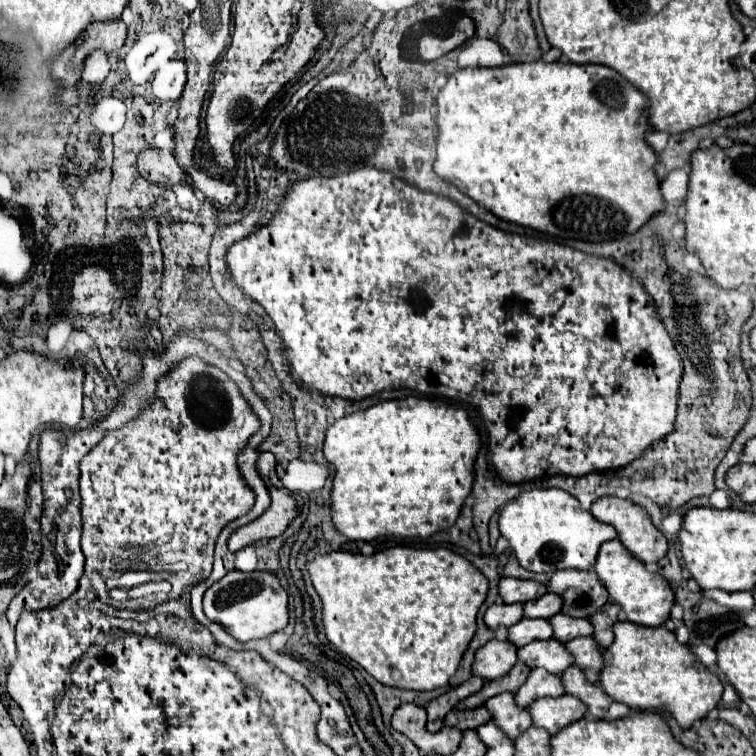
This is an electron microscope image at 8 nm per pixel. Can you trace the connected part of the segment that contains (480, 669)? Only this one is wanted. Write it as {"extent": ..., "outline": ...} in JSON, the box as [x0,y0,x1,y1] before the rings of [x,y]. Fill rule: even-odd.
{"extent":[472,640,516,682],"outline":[[[490,640],[486,646],[478,648],[472,662],[472,676],[482,678],[484,682],[492,682],[516,664],[516,646],[512,646],[508,640],[498,642]]]}

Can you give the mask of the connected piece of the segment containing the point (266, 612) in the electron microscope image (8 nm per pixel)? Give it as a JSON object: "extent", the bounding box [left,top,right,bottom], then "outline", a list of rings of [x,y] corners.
{"extent":[204,570,288,642],"outline":[[[232,570],[204,592],[204,614],[212,622],[228,628],[240,642],[268,638],[270,634],[284,630],[288,624],[288,594],[270,572],[256,570],[246,574]]]}

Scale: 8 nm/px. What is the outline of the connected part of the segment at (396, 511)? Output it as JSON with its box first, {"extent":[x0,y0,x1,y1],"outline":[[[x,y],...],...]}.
{"extent":[324,396,480,540],"outline":[[[408,396],[404,400],[390,400],[390,402],[382,402],[382,404],[368,408],[368,410],[360,410],[360,412],[354,412],[354,414],[348,414],[348,416],[336,420],[336,424],[332,424],[328,428],[326,440],[324,440],[324,458],[330,466],[336,468],[336,474],[332,480],[332,492],[330,492],[332,522],[334,522],[336,530],[350,540],[374,540],[378,536],[404,536],[404,538],[422,536],[422,538],[428,538],[440,530],[450,528],[460,514],[464,498],[470,494],[472,480],[474,480],[472,466],[474,466],[478,450],[480,450],[480,436],[478,436],[476,428],[470,424],[466,410],[460,406],[450,406],[444,402],[428,400],[428,398]]]}

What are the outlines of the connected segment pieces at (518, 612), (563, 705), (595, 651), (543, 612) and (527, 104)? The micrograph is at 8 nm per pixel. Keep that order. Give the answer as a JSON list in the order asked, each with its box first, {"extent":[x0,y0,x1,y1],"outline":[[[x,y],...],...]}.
[{"extent":[484,604,522,630],"outline":[[[492,604],[486,614],[484,622],[490,630],[498,630],[500,626],[510,628],[512,624],[522,620],[522,604]]]},{"extent":[528,694,586,736],"outline":[[[564,694],[558,698],[544,698],[536,700],[536,704],[528,706],[528,712],[532,716],[532,724],[536,728],[544,728],[546,732],[552,732],[552,736],[566,728],[572,722],[578,722],[586,708],[580,700]]]},{"extent":[566,636,602,684],"outline":[[[582,636],[582,638],[570,640],[566,644],[566,650],[574,656],[574,664],[582,668],[586,680],[596,684],[598,672],[602,668],[602,654],[600,654],[600,648],[596,646],[596,642],[590,636],[588,638]]]},{"extent":[524,592,562,620],"outline":[[[546,592],[542,598],[530,600],[524,604],[524,618],[550,620],[556,612],[560,612],[560,606],[562,606],[562,598],[552,592]]]},{"extent":[434,62,664,242],"outline":[[[524,62],[524,64],[508,64],[500,68],[458,68],[448,76],[446,86],[436,96],[438,116],[438,138],[436,138],[436,162],[434,172],[460,188],[466,196],[470,196],[474,202],[480,202],[486,210],[496,214],[498,218],[506,222],[514,222],[520,226],[528,226],[546,234],[562,236],[562,238],[580,238],[590,242],[600,242],[608,238],[622,238],[632,232],[636,232],[642,224],[648,222],[648,218],[664,208],[664,198],[658,190],[658,178],[654,174],[656,154],[648,148],[644,140],[644,132],[648,130],[648,100],[646,96],[636,90],[632,84],[628,84],[618,72],[612,68],[600,66],[600,64],[586,64],[578,66],[572,62]]]}]

